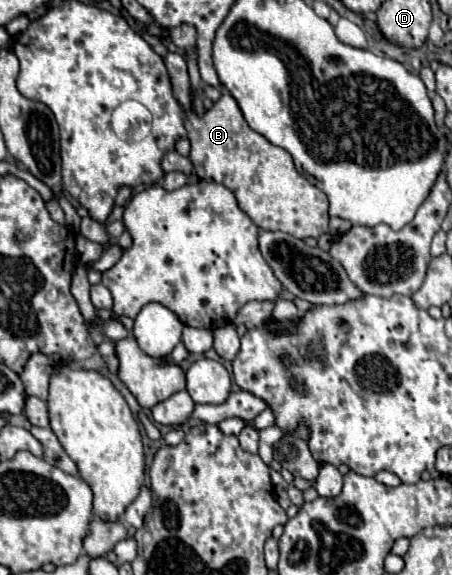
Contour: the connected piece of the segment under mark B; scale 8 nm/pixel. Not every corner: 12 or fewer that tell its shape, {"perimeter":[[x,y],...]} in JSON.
{"perimeter":[[186,60],[166,68],[190,162],[230,188],[260,230],[328,232],[328,198],[250,130],[222,88],[196,114]]}

